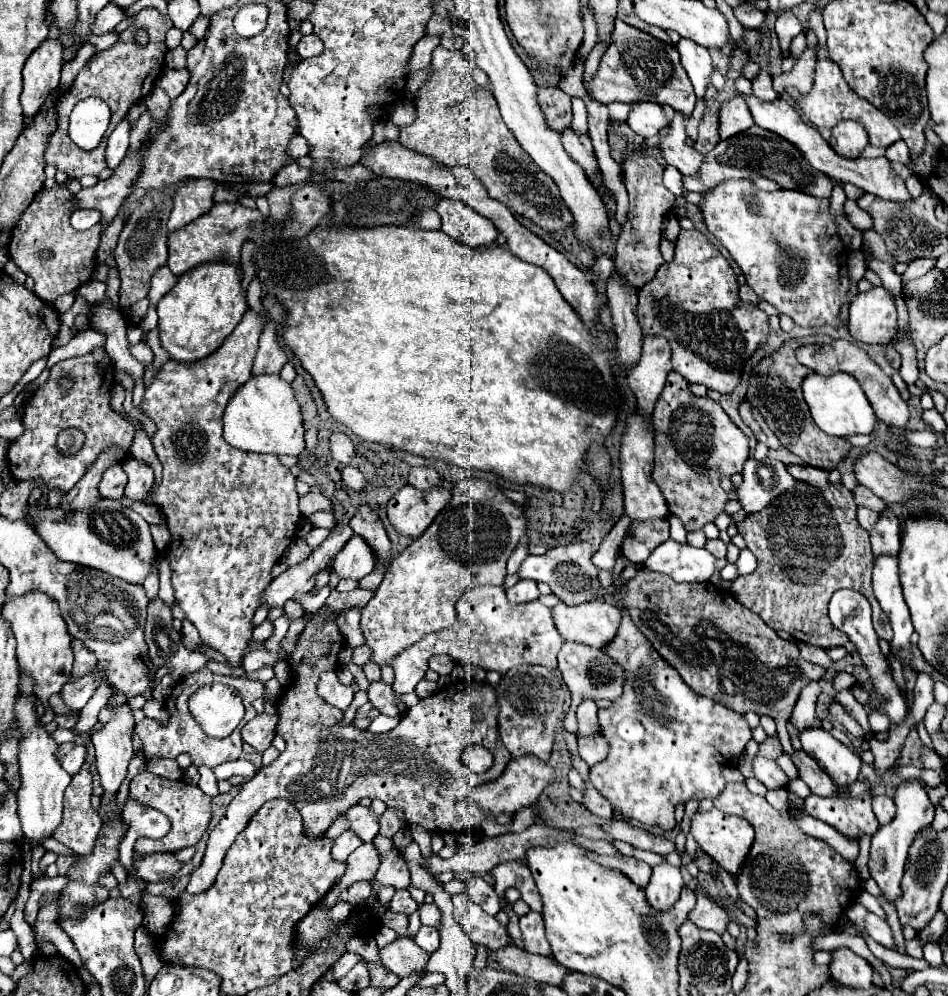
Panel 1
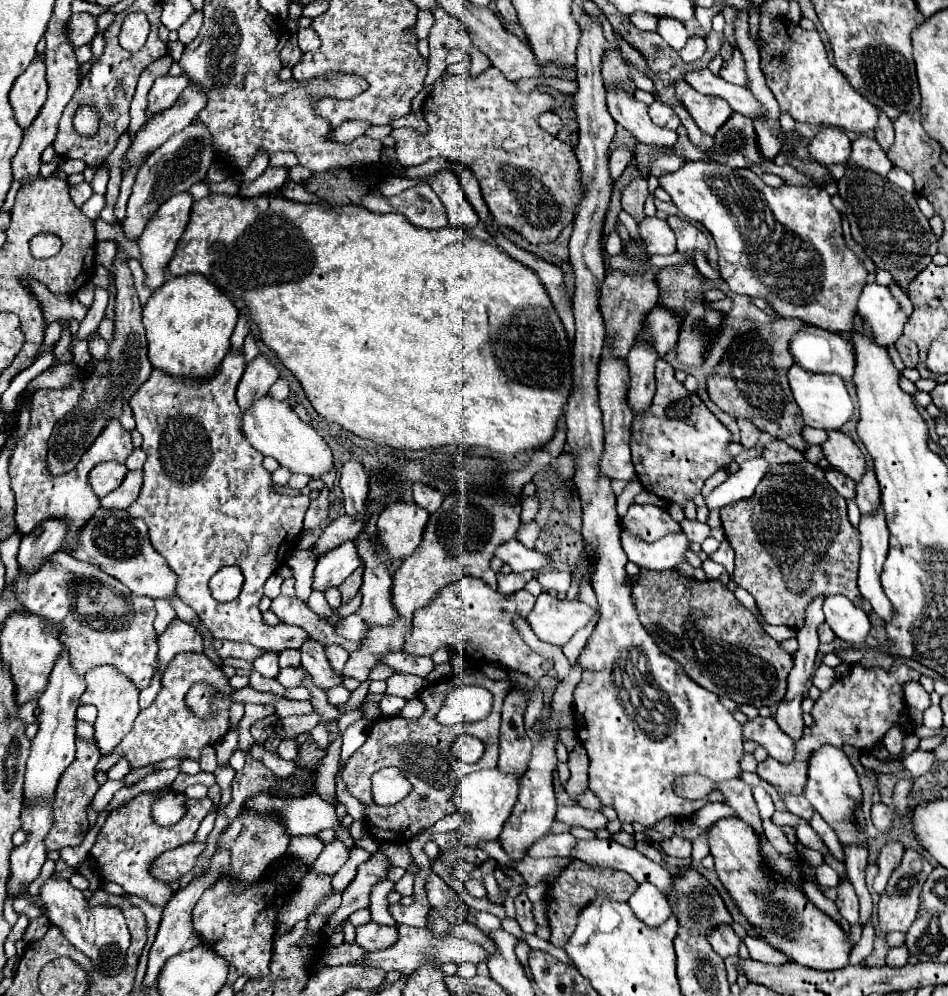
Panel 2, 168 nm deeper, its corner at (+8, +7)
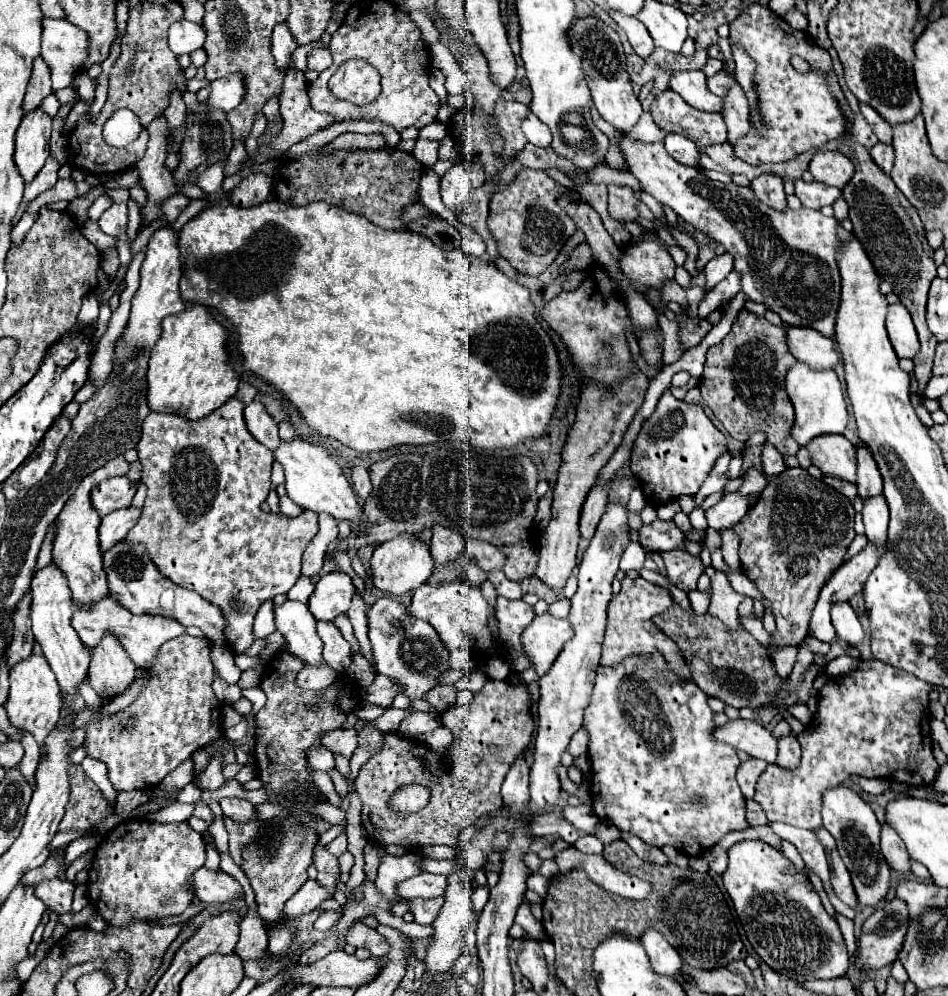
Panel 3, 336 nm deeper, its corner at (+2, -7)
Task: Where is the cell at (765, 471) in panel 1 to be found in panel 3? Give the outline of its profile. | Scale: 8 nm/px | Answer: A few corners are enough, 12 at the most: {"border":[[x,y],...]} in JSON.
{"border":[[726,494],[706,510],[708,526],[736,526],[750,508],[748,496]]}

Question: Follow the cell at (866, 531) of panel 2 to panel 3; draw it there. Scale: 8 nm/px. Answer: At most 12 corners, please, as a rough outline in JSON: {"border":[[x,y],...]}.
{"border":[[886,498],[864,500],[866,538],[884,554],[888,520]]}

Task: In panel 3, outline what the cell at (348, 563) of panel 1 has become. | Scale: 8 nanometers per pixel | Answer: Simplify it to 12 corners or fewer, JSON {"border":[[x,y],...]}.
{"border":[[330,572],[316,582],[310,612],[316,620],[346,614],[352,578]]}

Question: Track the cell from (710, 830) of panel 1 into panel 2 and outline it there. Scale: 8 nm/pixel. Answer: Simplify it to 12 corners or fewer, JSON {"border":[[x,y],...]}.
{"border":[[706,834],[720,882],[756,932],[802,966],[840,970],[852,944],[802,890],[776,884],[758,834]]}

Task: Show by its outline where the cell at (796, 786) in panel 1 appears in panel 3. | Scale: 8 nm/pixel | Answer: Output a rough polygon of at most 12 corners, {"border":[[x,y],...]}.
{"border":[[826,790],[822,820],[858,904],[890,890],[882,824],[856,792]]}

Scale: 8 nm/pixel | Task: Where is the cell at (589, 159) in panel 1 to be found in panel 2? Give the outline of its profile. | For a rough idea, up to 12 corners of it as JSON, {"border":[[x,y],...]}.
{"border":[[544,112],[538,118],[552,136],[564,130],[562,118],[554,112]]}

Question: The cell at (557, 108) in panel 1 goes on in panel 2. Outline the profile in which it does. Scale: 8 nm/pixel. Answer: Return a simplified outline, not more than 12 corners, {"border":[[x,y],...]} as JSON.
{"border":[[490,66],[442,72],[424,134],[392,130],[402,166],[476,174],[528,242],[574,220],[572,146],[536,124],[550,92]]}

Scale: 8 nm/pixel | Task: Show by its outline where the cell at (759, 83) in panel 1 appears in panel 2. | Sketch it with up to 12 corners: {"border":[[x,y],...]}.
{"border":[[740,48],[720,76],[730,84],[748,86]]}

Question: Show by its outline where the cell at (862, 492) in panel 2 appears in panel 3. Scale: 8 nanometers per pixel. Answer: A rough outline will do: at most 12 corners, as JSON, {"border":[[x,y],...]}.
{"border":[[866,446],[856,448],[858,494],[882,494],[882,476]]}

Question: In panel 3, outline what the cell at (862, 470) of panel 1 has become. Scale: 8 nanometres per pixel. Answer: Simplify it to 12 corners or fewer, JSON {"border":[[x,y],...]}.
{"border":[[842,434],[806,444],[824,474],[856,482],[856,450]]}

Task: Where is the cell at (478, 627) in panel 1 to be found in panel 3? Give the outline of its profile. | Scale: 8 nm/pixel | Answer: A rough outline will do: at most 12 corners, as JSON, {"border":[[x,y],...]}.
{"border":[[462,582],[422,584],[410,612],[450,652],[494,650],[490,610]]}

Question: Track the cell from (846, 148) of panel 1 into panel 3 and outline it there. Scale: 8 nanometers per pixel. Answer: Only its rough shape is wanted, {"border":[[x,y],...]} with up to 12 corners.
{"border":[[838,150],[818,152],[808,170],[818,182],[840,188],[854,164]]}

